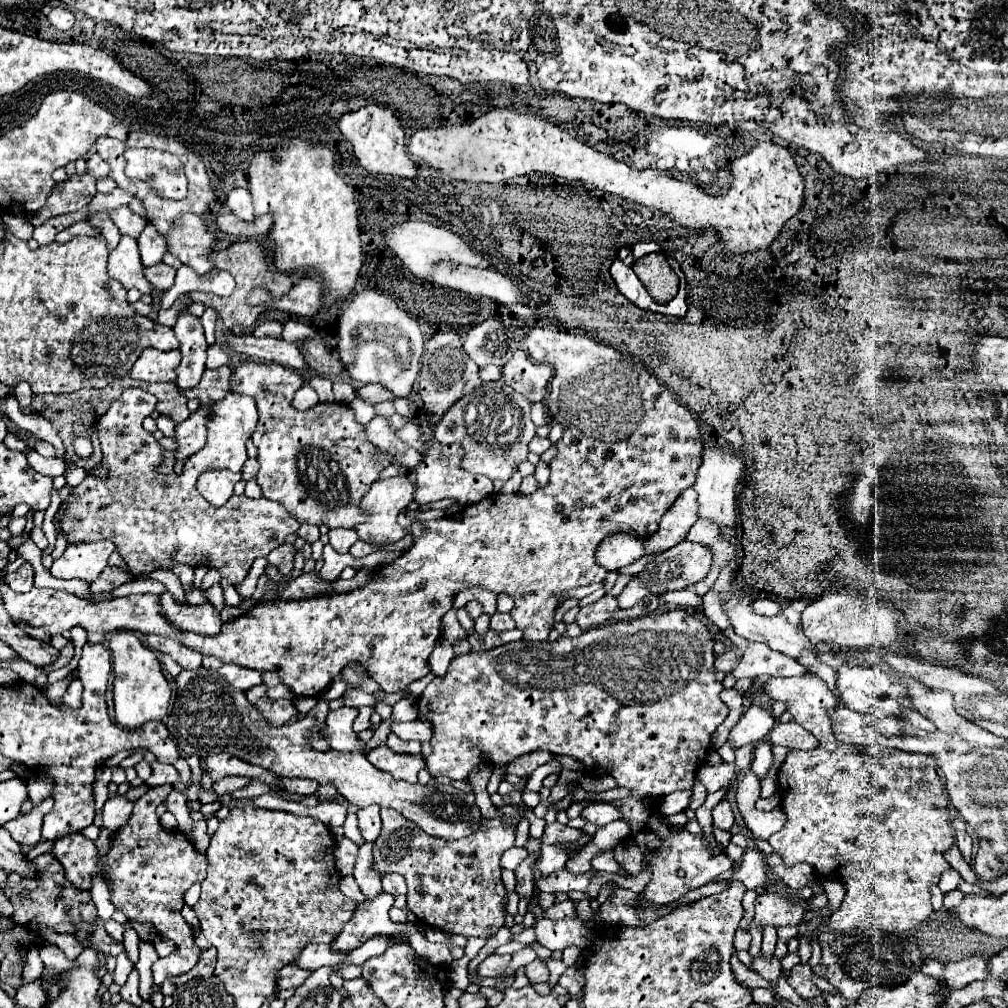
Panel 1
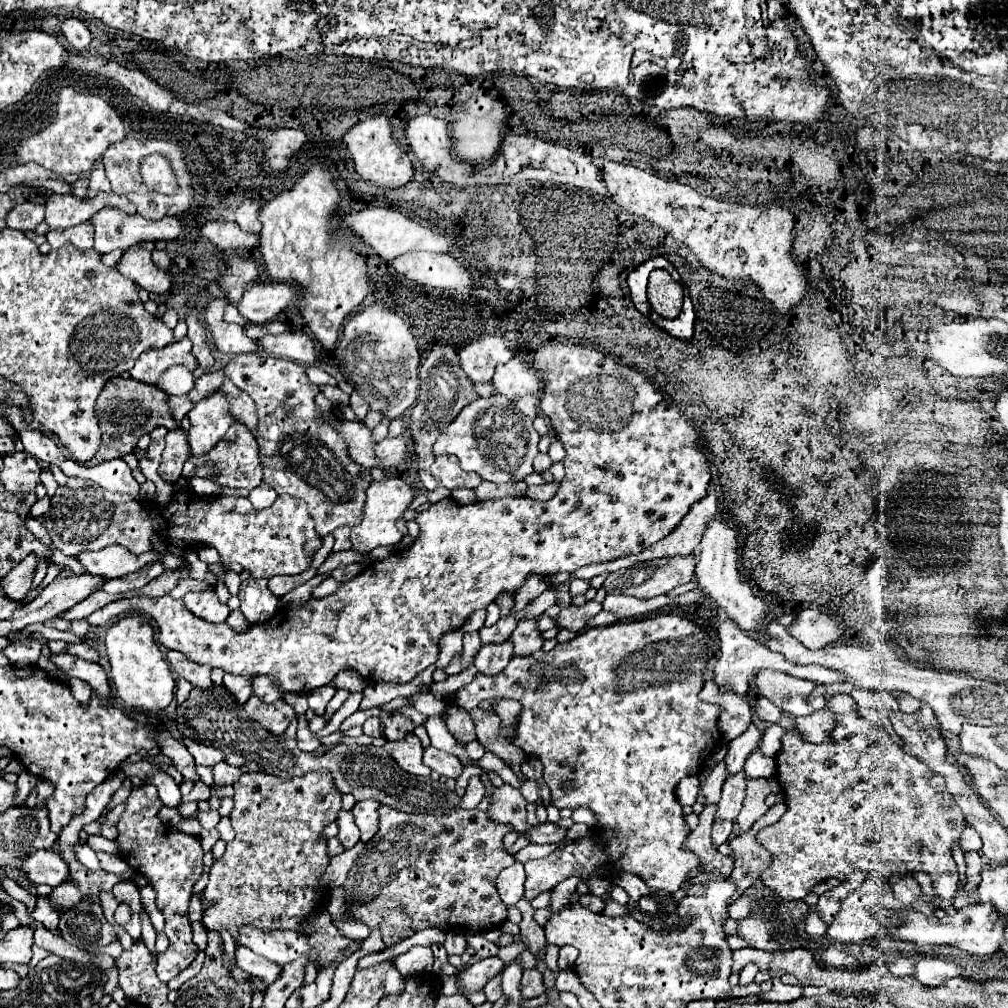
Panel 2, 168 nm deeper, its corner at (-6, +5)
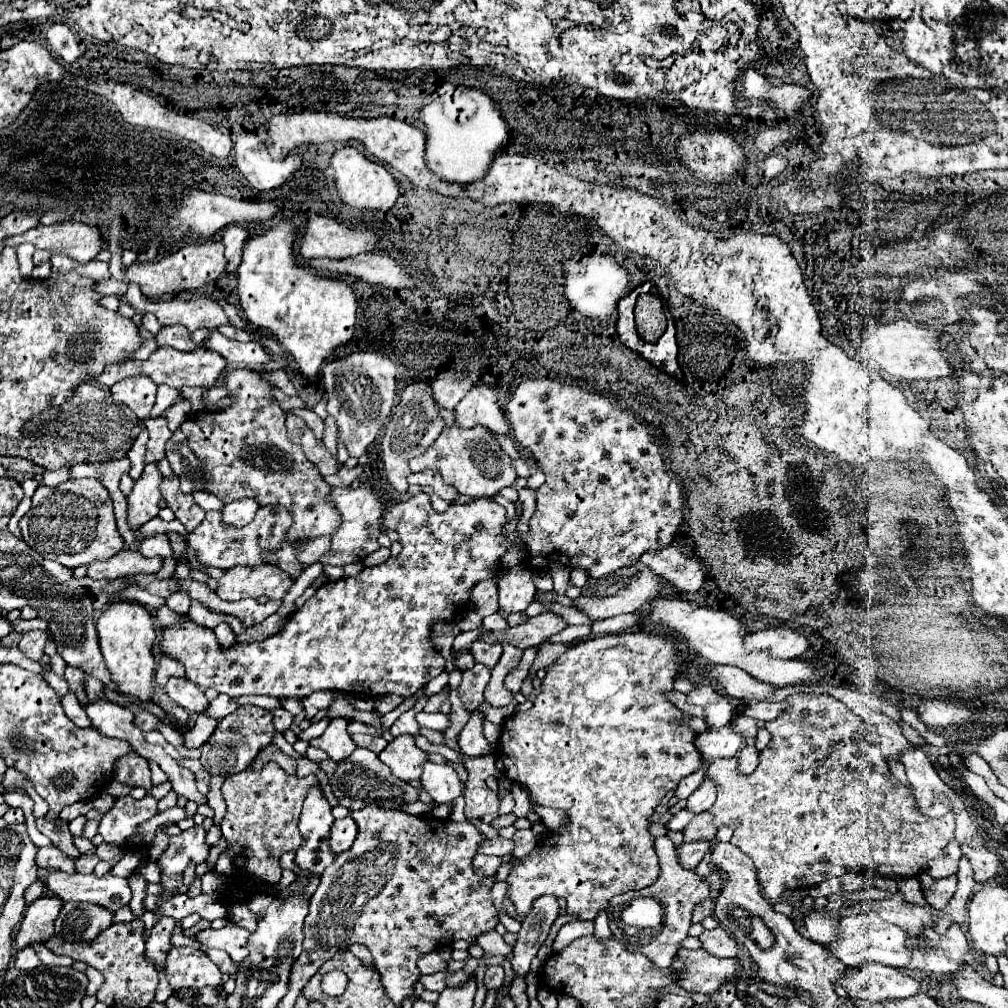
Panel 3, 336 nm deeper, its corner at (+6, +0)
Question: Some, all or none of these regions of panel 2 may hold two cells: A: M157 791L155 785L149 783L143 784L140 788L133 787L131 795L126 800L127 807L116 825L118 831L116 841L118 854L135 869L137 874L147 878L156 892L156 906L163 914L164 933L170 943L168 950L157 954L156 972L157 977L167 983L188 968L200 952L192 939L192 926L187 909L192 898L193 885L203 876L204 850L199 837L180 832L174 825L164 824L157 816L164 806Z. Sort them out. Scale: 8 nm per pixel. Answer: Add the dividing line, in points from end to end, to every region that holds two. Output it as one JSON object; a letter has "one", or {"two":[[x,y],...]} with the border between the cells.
{"A":"one"}

